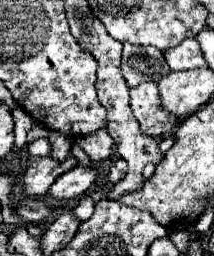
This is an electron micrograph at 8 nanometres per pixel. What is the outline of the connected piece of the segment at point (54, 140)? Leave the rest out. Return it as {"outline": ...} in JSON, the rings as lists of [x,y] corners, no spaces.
{"outline":[[[51,130],[49,134],[49,140],[51,143],[50,155],[58,161],[64,161],[70,153],[70,147],[72,147],[72,139],[68,139],[64,134]]]}

